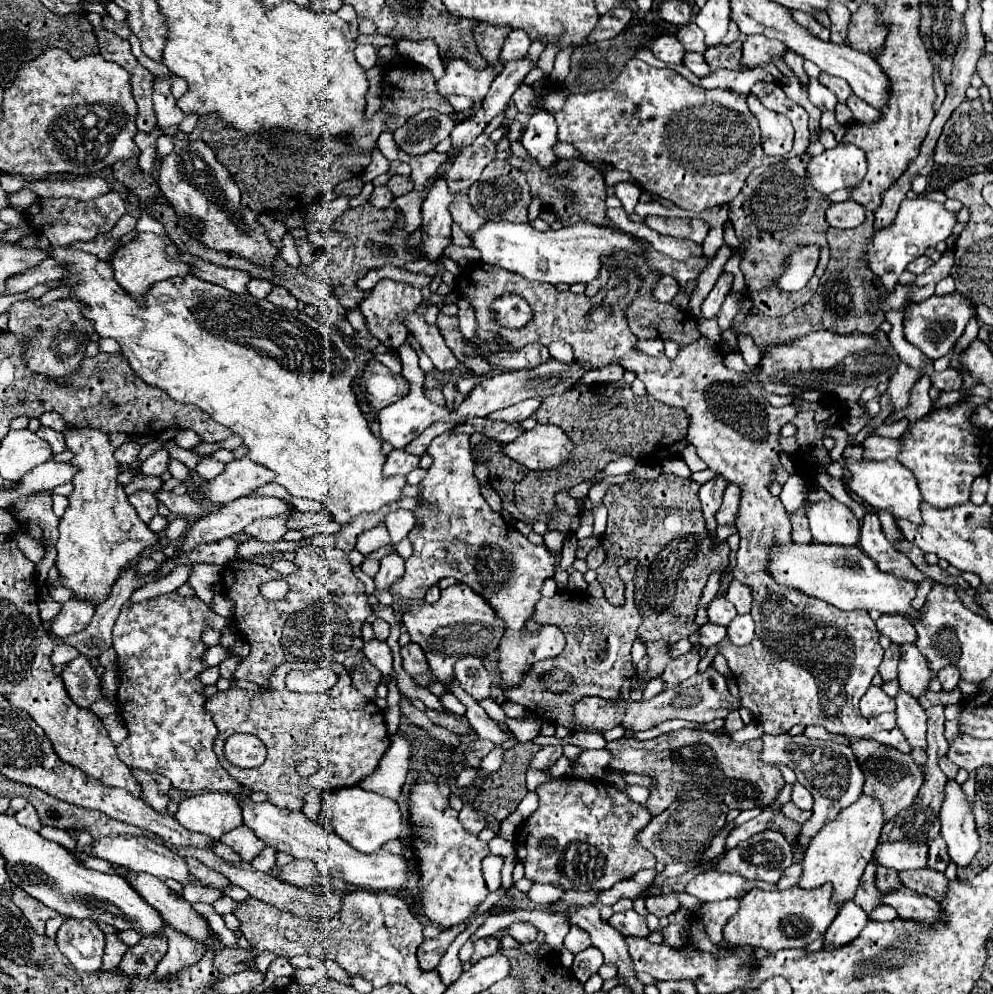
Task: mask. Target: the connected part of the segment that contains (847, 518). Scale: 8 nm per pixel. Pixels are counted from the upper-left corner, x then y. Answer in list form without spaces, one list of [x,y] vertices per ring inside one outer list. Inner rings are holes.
[[[818,501],[810,509],[810,531],[814,541],[824,545],[856,545],[860,537],[860,521],[838,501]]]

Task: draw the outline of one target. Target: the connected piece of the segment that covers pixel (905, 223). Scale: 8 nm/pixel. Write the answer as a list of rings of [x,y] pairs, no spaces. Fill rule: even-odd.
[[[926,197],[904,199],[894,219],[894,225],[890,225],[890,229],[882,229],[874,233],[872,245],[868,247],[868,255],[866,255],[870,269],[882,279],[886,291],[894,293],[898,285],[898,277],[906,269],[906,265],[918,259],[920,255],[924,255],[928,247],[936,247],[940,241],[946,241],[952,235],[956,223],[958,223],[958,213],[948,211],[944,203]]]

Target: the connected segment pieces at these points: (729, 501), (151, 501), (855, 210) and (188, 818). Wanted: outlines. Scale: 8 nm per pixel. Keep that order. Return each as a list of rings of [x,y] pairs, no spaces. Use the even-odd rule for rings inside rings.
[[[728,485],[726,491],[724,491],[724,499],[722,499],[722,505],[716,513],[716,521],[720,525],[724,523],[734,523],[736,521],[736,513],[738,513],[738,487],[736,485]]]
[[[136,491],[136,493],[128,495],[128,503],[136,509],[138,517],[140,517],[144,523],[148,523],[148,521],[158,513],[158,511],[156,511],[156,507],[158,507],[156,497],[154,497],[150,491]]]
[[[848,199],[842,203],[832,203],[826,211],[826,221],[830,223],[830,227],[836,227],[836,229],[858,227],[858,225],[862,225],[864,219],[866,219],[866,209],[862,205],[858,205],[854,199]]]
[[[202,793],[202,795],[194,795],[194,797],[180,801],[174,817],[186,829],[190,829],[194,833],[204,833],[204,835],[212,837],[214,841],[218,841],[220,835],[224,835],[224,833],[236,829],[238,825],[242,825],[242,807],[232,793]]]

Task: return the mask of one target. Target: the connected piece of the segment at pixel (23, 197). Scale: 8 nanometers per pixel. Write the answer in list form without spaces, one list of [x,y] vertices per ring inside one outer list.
[[[20,189],[20,191],[16,191],[16,193],[8,193],[8,203],[10,203],[10,207],[14,207],[14,209],[18,209],[18,211],[26,211],[34,201],[36,201],[36,195],[30,193],[28,189]]]

